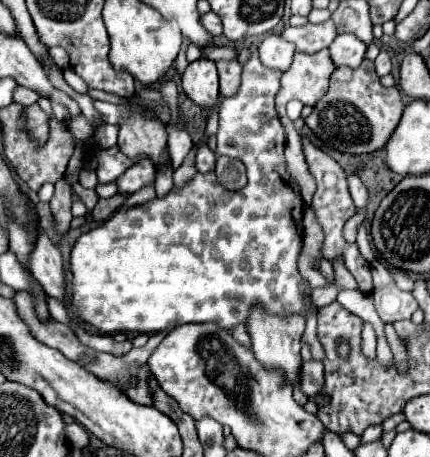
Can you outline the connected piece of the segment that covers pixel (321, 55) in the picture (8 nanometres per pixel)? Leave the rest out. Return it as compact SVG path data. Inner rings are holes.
M321 50L321 52L315 52L315 54L295 52L289 70L283 72L281 88L279 88L275 99L276 112L280 122L283 110L285 110L286 114L287 102L293 100L293 98L301 100L301 102L307 104L307 106L315 106L317 100L321 100L321 98L325 96L325 92L327 92L327 88L329 88L329 76L331 76L333 70L335 70L335 66L333 66L333 62L331 62L331 58L329 58L329 50Z

